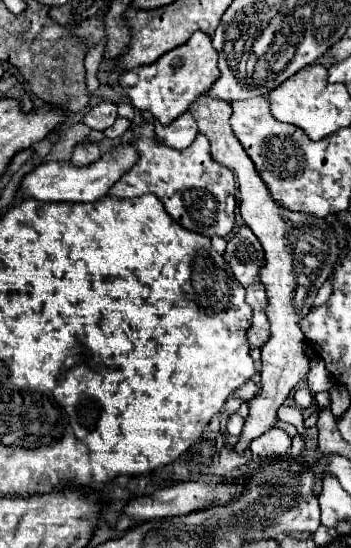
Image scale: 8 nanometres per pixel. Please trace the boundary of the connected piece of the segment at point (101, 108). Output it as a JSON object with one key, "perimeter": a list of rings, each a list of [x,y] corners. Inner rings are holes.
{"perimeter":[[[100,102],[96,108],[92,108],[86,116],[84,116],[84,124],[92,130],[106,130],[114,124],[114,120],[118,118],[116,114],[116,104],[112,102]]]}

